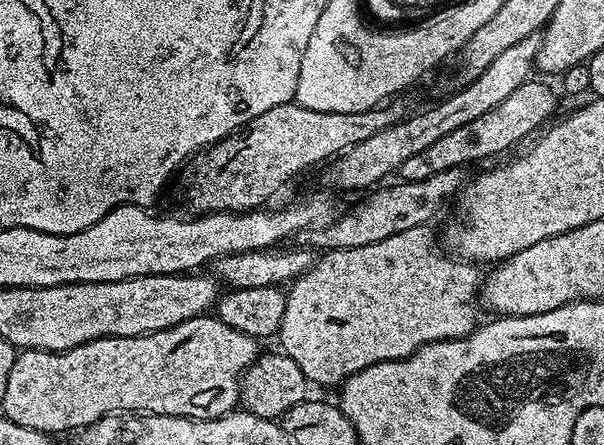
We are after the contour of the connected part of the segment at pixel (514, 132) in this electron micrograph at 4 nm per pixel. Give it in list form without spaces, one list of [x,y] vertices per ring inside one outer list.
[[[536,80],[524,81],[522,87],[518,87],[507,99],[498,103],[498,107],[486,111],[486,115],[450,131],[450,135],[445,135],[431,147],[426,147],[426,151],[418,151],[418,155],[406,159],[406,163],[402,163],[398,171],[399,176],[406,181],[430,179],[430,175],[438,175],[438,171],[450,171],[450,167],[469,167],[475,161],[484,161],[487,157],[496,157],[499,153],[514,148],[519,141],[527,142],[557,116],[555,91]]]

